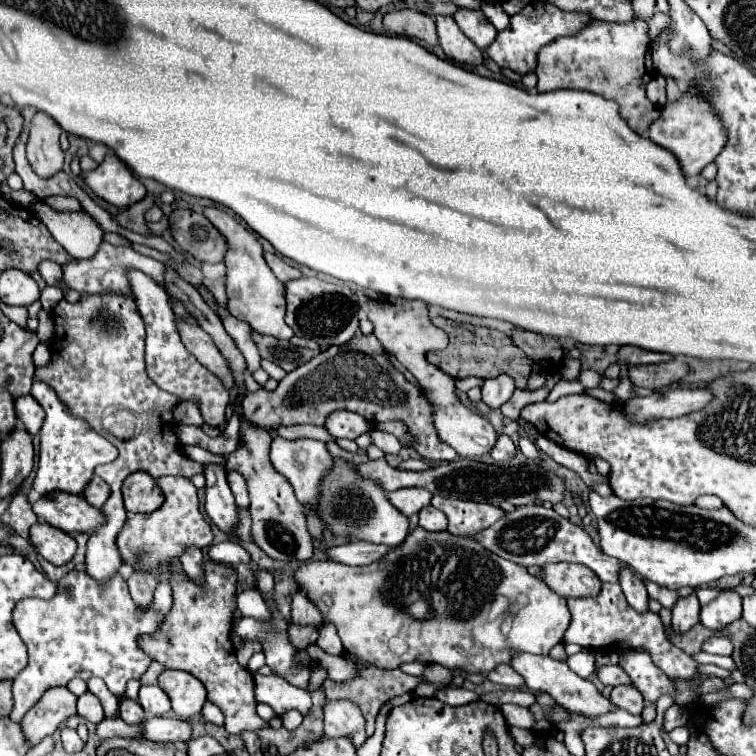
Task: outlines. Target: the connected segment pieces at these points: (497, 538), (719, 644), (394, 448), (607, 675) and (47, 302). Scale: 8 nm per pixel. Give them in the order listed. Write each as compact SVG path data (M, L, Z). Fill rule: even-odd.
M522 505L514 511L506 513L502 519L498 519L492 527L482 529L474 535L470 535L474 541L478 541L488 551L500 555L502 559L508 559L520 567L542 567L544 563L558 563L560 557L566 563L582 563L590 567L602 583L616 583L620 579L618 571L620 567L626 567L622 561L612 559L604 555L590 539L590 535L574 525L570 519L560 517L552 507L546 505Z
M716 635L716 637L710 637L710 639L704 643L702 651L706 651L706 653L716 653L716 655L732 655L732 643L730 643L728 639Z
M372 429L372 431L370 431L370 439L372 439L372 445L376 445L378 449L382 449L384 453L398 453L398 451L402 449L400 441L398 441L394 435L386 433L386 431Z
M612 665L602 667L602 669L598 671L598 679L600 679L600 683L606 685L606 687L632 685L632 681L630 681L630 677L626 675L626 671L622 671L620 667L612 667Z
M46 287L42 291L42 297L40 297L40 303L46 311L52 311L56 307L56 303L60 301L60 289L58 287Z

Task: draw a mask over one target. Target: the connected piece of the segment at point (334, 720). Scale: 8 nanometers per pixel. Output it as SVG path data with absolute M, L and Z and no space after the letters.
M348 701L326 703L324 707L324 735L338 739L350 737L352 745L358 749L366 741L366 721L360 709Z

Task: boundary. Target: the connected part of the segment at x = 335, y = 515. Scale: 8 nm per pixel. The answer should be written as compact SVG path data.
M336 459L336 467L332 469L332 475L324 479L326 483L320 493L318 511L326 527L334 535L354 537L354 539L362 539L368 543L384 543L390 547L404 543L408 535L408 519L400 515L400 511L396 511L392 503L388 505L386 491L380 491L376 483L368 483L368 479L360 479L360 475L352 475L348 467L352 465L346 463L344 459Z

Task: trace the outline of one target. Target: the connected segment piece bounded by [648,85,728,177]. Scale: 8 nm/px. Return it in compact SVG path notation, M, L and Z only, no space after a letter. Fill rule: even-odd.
M698 85L682 87L682 97L678 101L666 103L660 109L660 117L652 121L648 127L648 137L656 145L666 147L678 157L686 177L696 177L708 163L712 163L720 155L720 151L728 143L726 129L718 113L714 111L710 97Z

